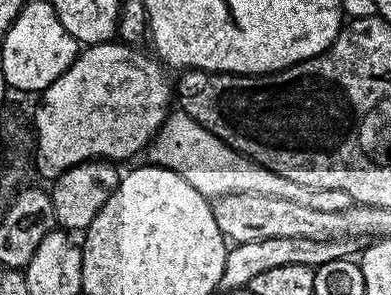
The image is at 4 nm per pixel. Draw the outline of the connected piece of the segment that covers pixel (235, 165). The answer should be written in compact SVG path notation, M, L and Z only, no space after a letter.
M183 112L169 113L153 136L146 154L152 157L149 159L155 165L178 172L178 176L182 176L186 184L190 184L198 193L212 200L222 197L223 194L258 192L262 196L294 198L298 202L308 202L310 198L311 205L322 208L322 212L336 212L353 205L352 197L346 192L314 190L309 194L303 186L270 172L265 166L259 166L257 162L251 162L237 150L230 149L222 140L218 140L218 136L202 128L202 124L198 124L189 114Z

